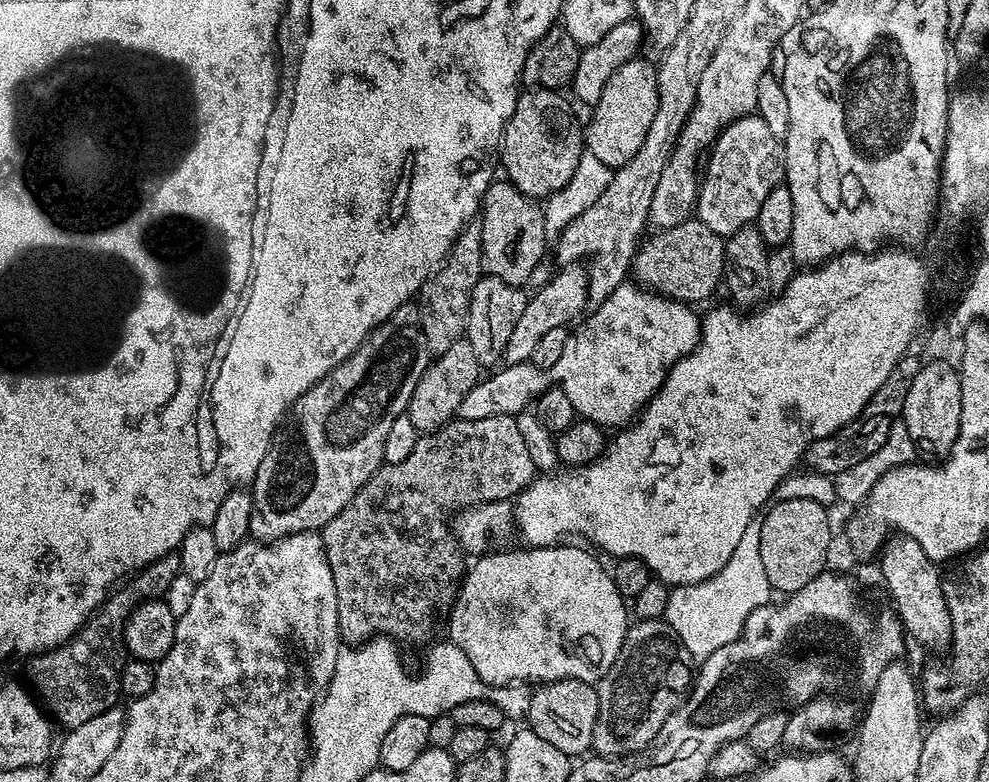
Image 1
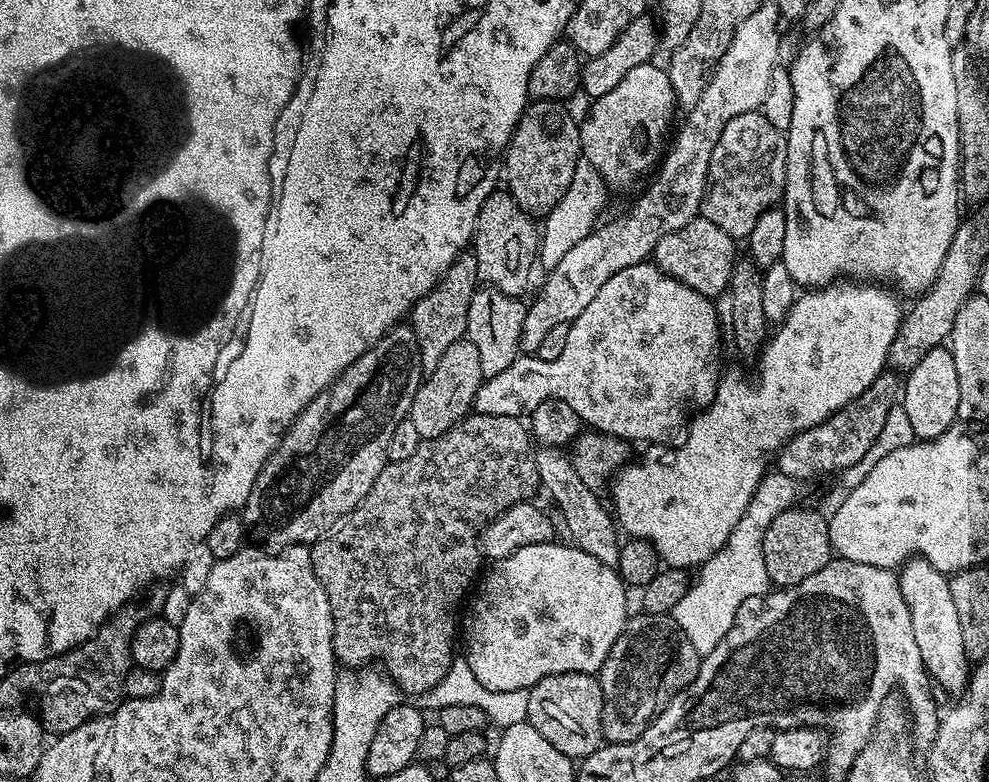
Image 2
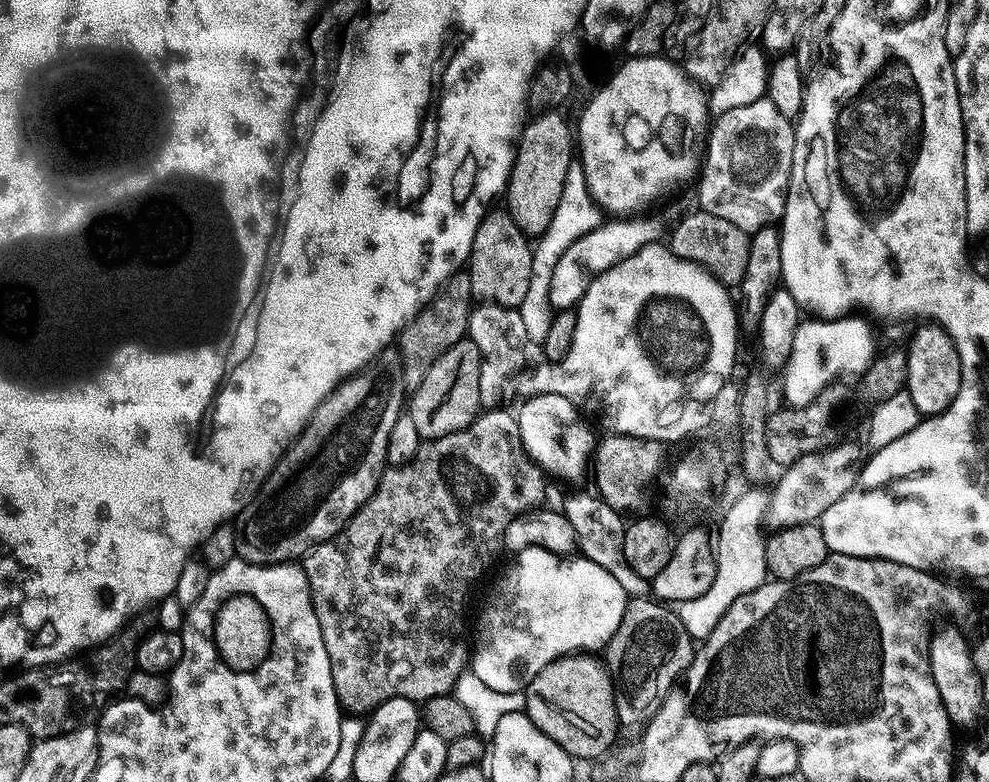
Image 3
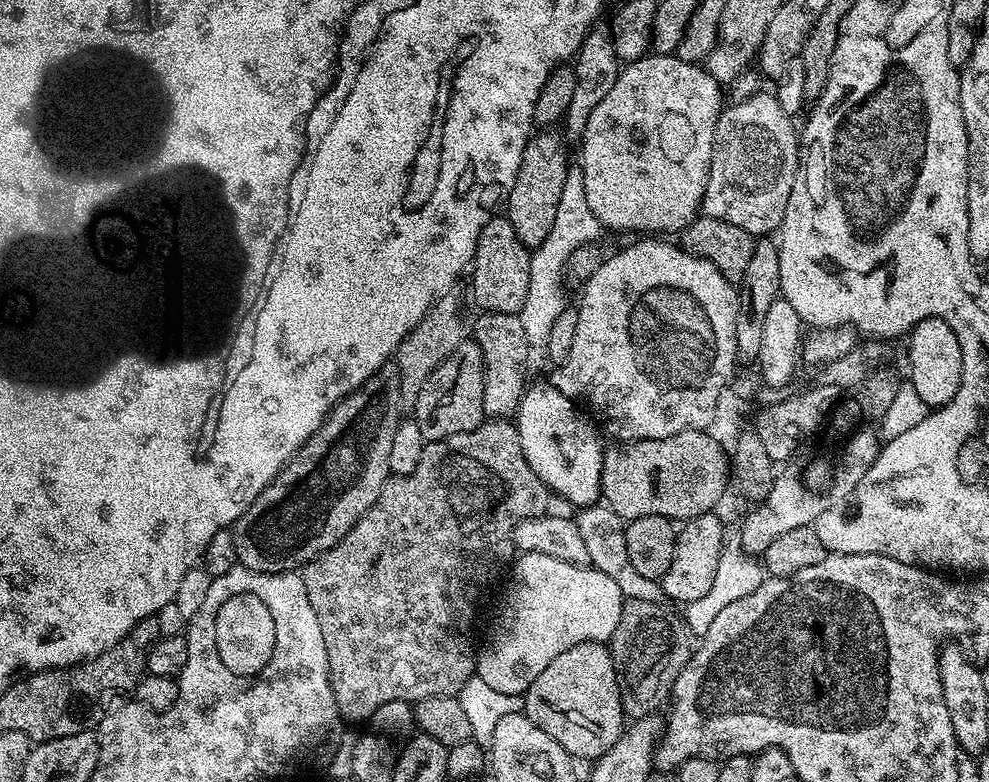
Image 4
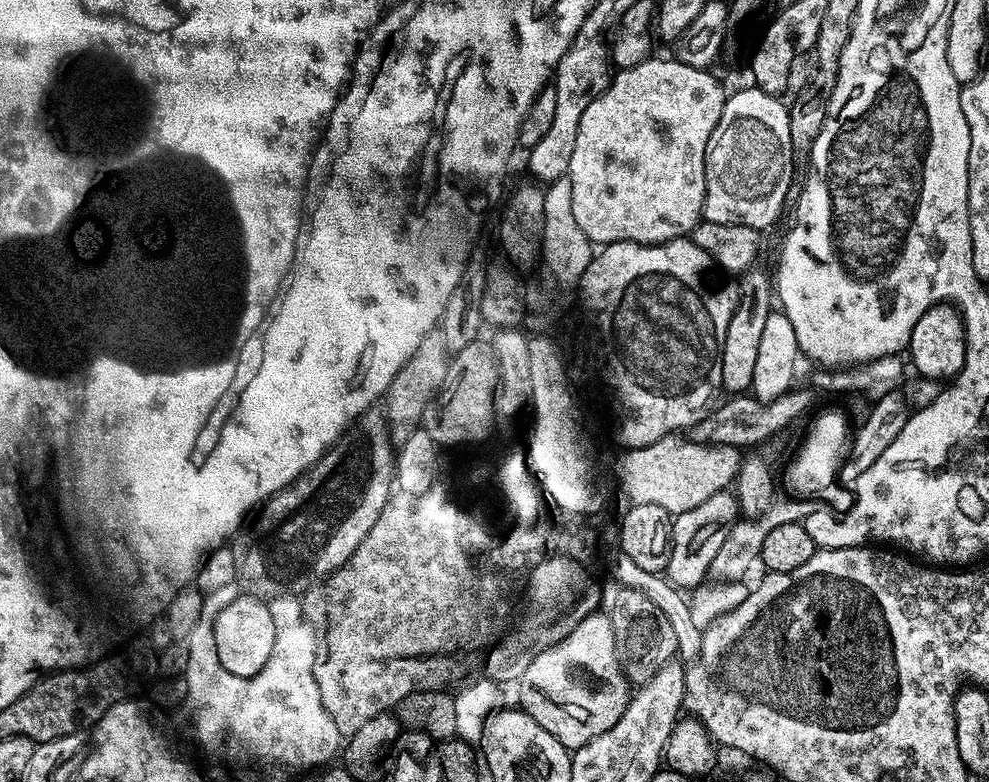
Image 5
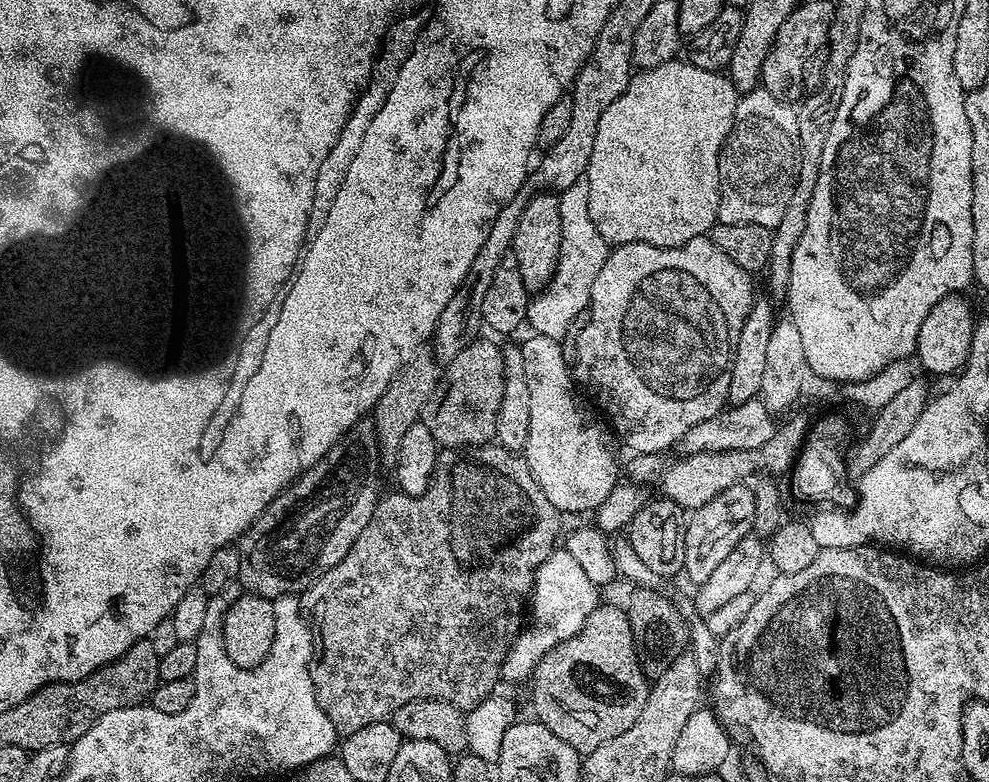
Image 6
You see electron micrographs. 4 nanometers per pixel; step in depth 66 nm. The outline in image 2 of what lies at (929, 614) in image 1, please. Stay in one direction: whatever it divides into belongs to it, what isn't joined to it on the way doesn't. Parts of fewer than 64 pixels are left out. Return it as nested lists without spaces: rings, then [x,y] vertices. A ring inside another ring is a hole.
[[[921,558],[906,560],[898,575],[902,598],[906,598],[906,606],[910,606],[910,626],[914,626],[914,642],[918,646],[918,654],[922,654],[929,681],[934,682],[939,691],[941,688],[942,691],[949,692],[952,698],[963,696],[968,688],[970,675],[970,644],[962,638],[962,622],[958,622],[958,610],[954,607],[954,597],[950,595],[949,577]]]

